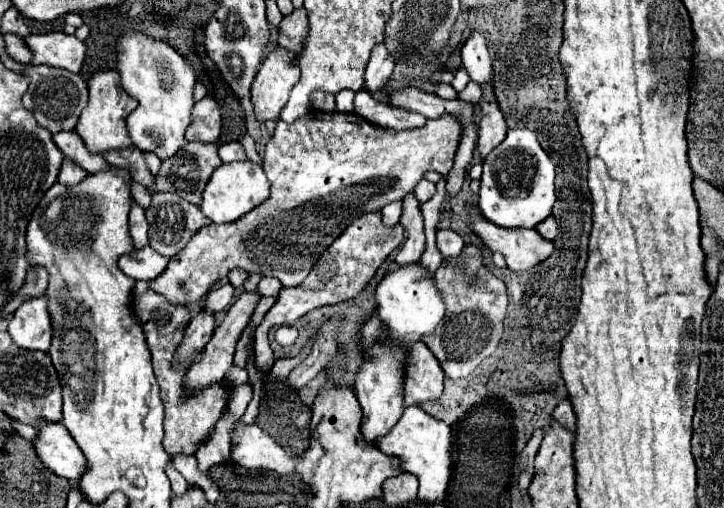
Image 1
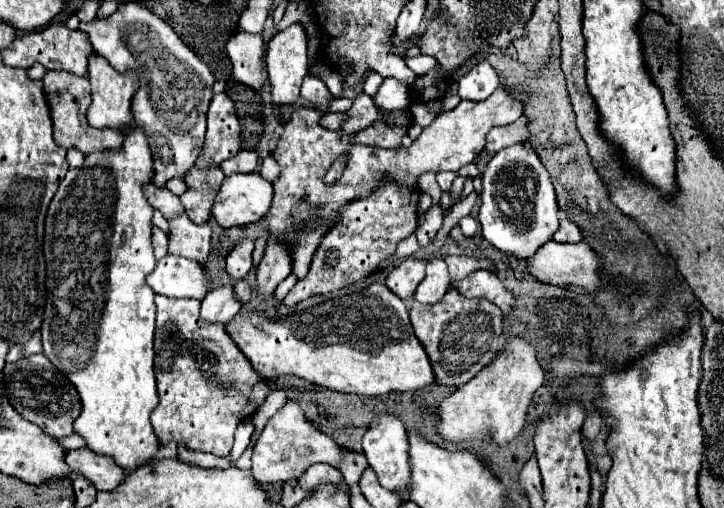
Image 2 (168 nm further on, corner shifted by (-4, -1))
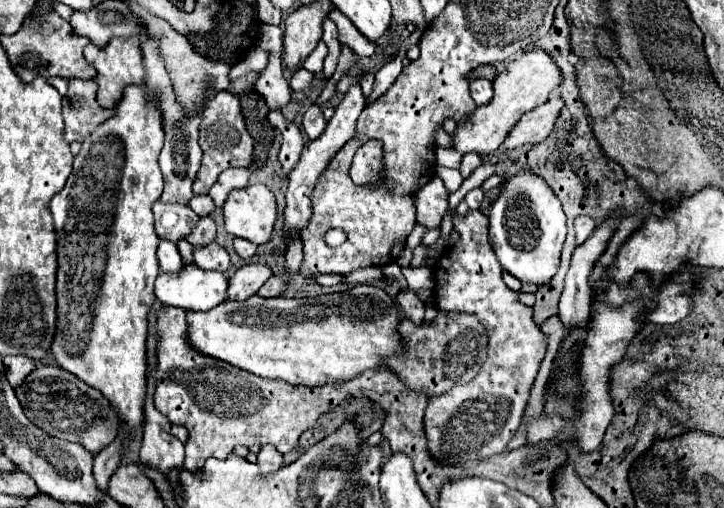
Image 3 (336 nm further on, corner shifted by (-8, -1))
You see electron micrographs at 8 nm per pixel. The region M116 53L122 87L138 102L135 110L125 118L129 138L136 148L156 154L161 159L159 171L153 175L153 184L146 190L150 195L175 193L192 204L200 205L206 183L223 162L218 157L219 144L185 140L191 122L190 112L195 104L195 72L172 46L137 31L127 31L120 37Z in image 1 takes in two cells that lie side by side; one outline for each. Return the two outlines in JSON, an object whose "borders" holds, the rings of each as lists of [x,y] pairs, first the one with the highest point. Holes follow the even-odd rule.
{"borders":[[[[127,31],[120,37],[116,53],[122,87],[138,102],[135,110],[125,118],[132,145],[145,153],[156,154],[160,159],[173,157],[186,144],[185,132],[195,104],[195,72],[172,46],[137,31]]],[[[186,141],[186,144],[173,157],[161,159],[159,171],[153,175],[153,184],[146,187],[146,190],[150,195],[160,192],[175,193],[192,204],[200,205],[206,183],[209,182],[214,170],[223,164],[218,157],[218,148],[217,143]]]]}

